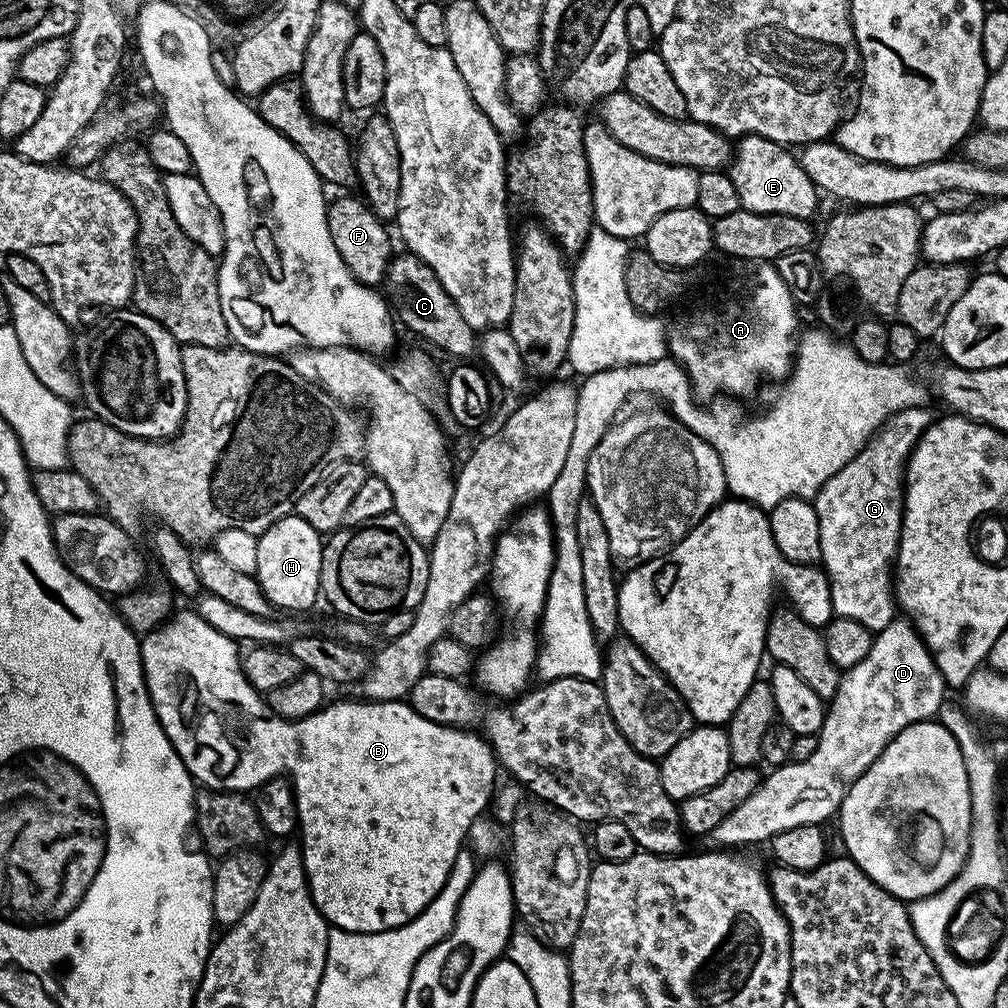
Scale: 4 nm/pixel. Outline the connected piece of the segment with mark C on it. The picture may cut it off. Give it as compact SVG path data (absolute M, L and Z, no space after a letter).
M407 250L401 253L401 256L400 253L393 255L388 261L386 277L386 296L398 320L400 315L401 322L410 331L417 332L422 338L421 341L429 340L434 347L441 348L452 356L460 356L456 358L472 358L472 355L475 357L478 352L477 329L472 328L466 318L462 318L462 310L458 310L450 294L446 294L434 270L430 270L430 266L426 266L426 262L422 262L422 258L414 253Z

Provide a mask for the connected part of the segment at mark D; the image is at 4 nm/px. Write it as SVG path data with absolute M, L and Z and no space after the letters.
M904 618L892 620L890 626L886 626L881 632L875 633L870 654L866 654L866 658L862 658L862 662L858 662L858 666L847 669L847 671L841 675L838 690L832 695L832 699L827 705L824 713L824 724L821 726L816 736L816 749L814 750L814 754L810 754L810 758L806 758L805 760L792 760L789 763L773 767L771 771L769 771L772 773L770 773L769 776L767 773L767 775L761 779L758 790L754 790L754 794L750 794L750 798L746 798L746 802L742 802L742 806L738 806L726 818L722 818L722 822L710 834L710 840L716 843L713 845L736 846L732 844L760 844L763 840L765 843L771 841L773 836L782 834L782 830L794 830L794 826L810 826L811 824L823 825L825 823L824 820L830 819L831 816L833 819L833 817L839 813L840 803L842 803L844 796L850 790L850 786L880 757L884 747L888 745L898 733L902 730L906 730L906 726L917 724L923 720L931 720L939 713L940 707L946 702L944 692L946 693L946 685L942 674L938 670L938 666L934 662L932 651L924 645L924 639L920 637L920 633L917 632L915 626Z

